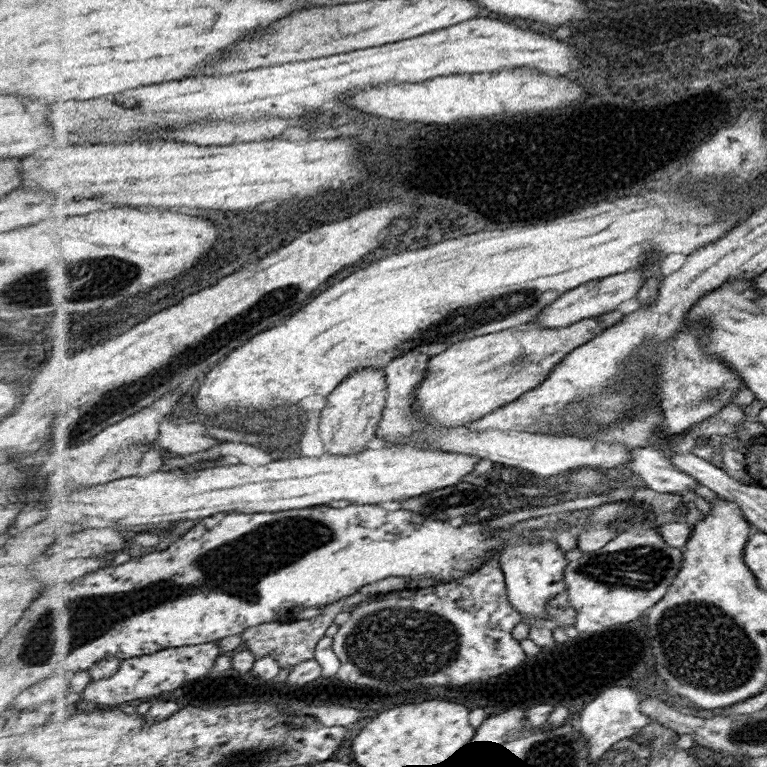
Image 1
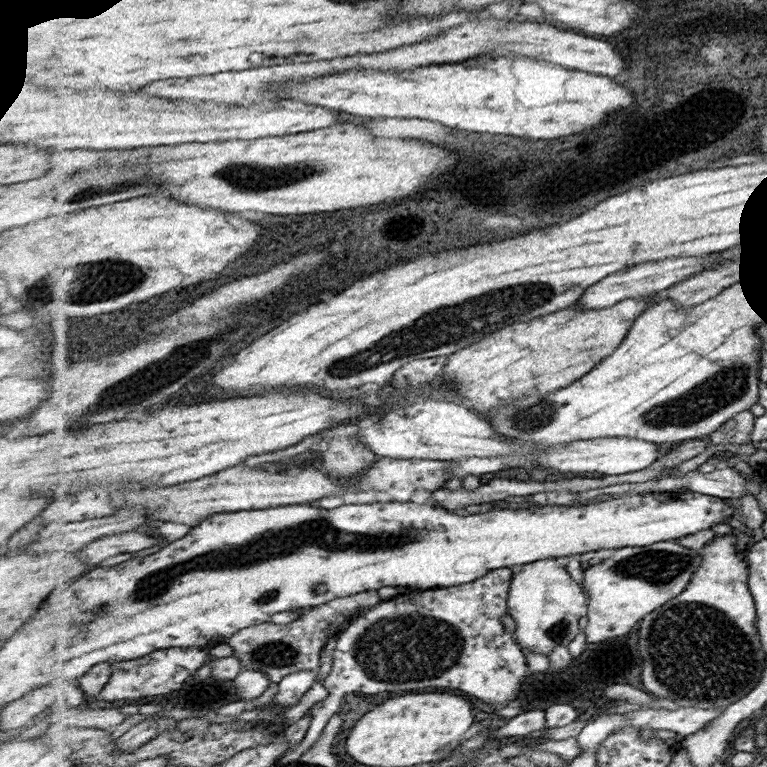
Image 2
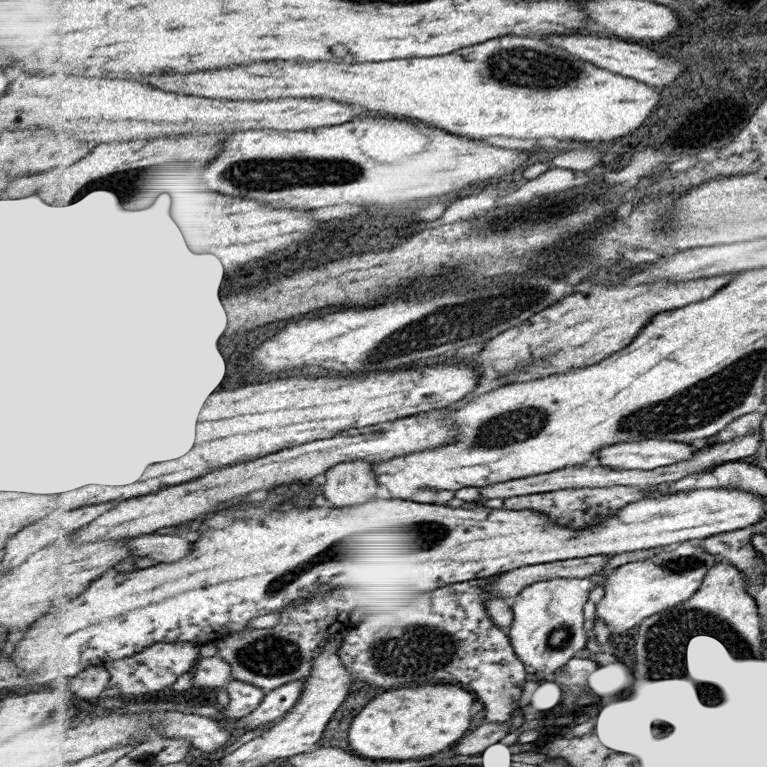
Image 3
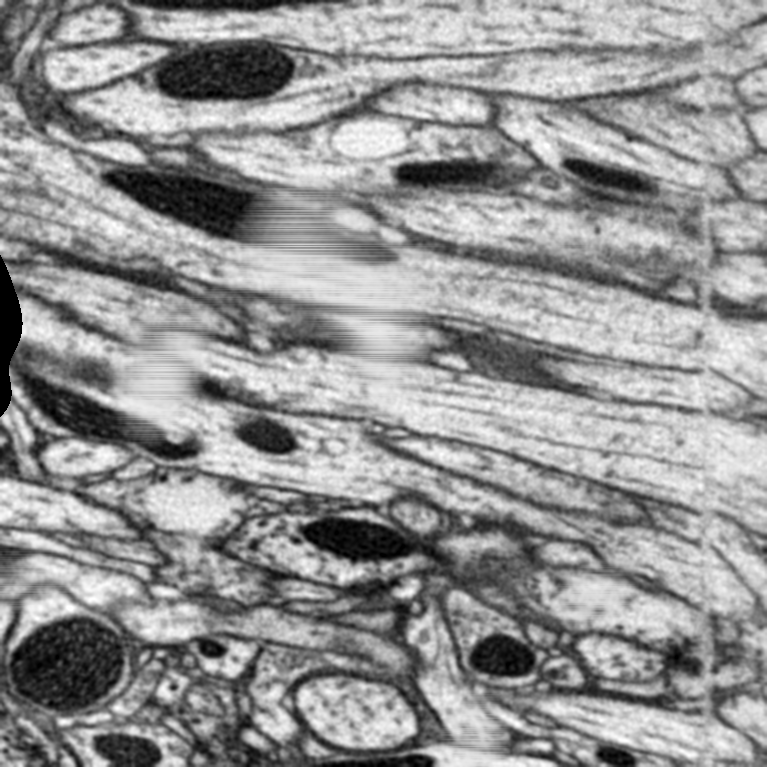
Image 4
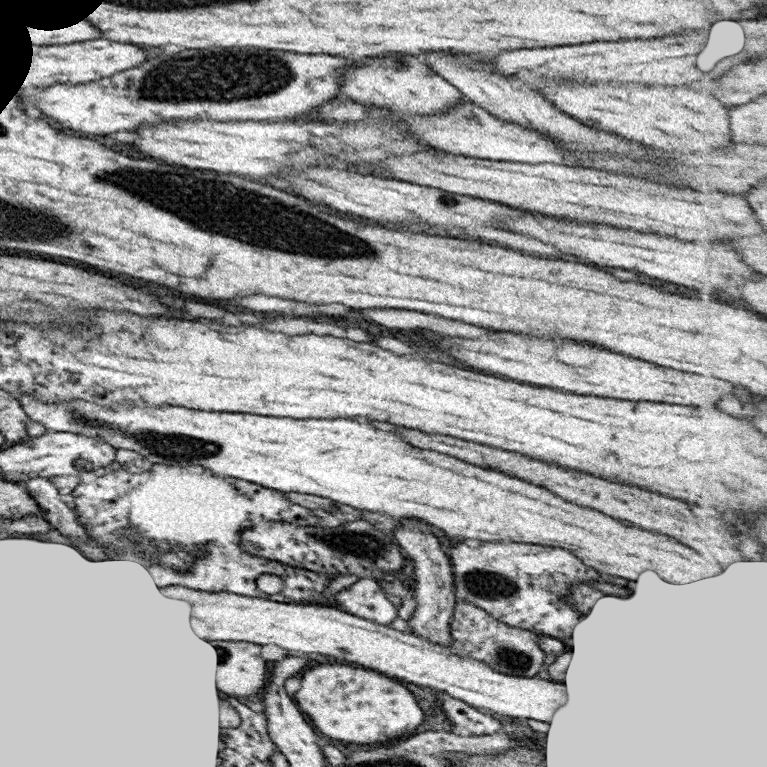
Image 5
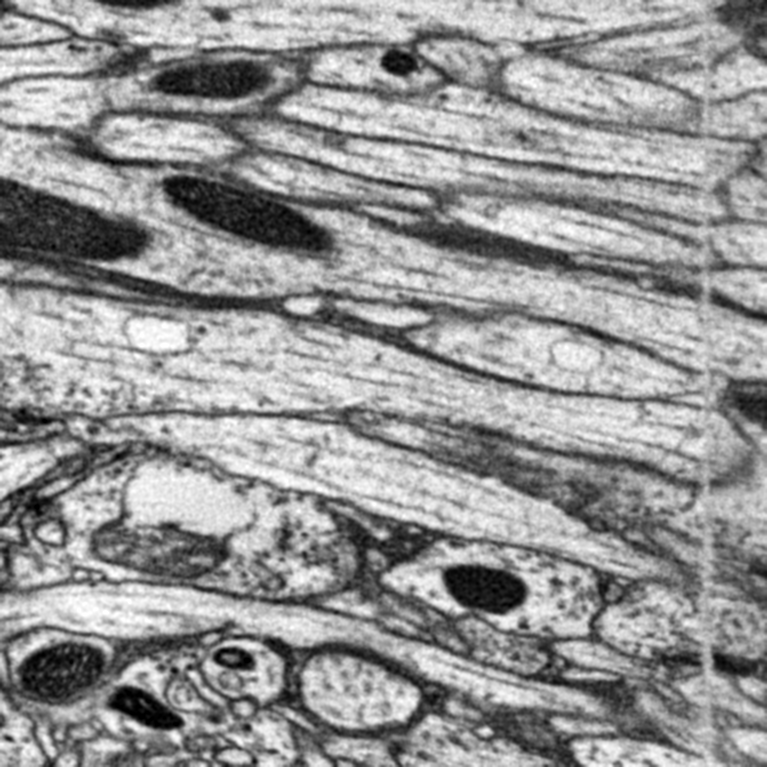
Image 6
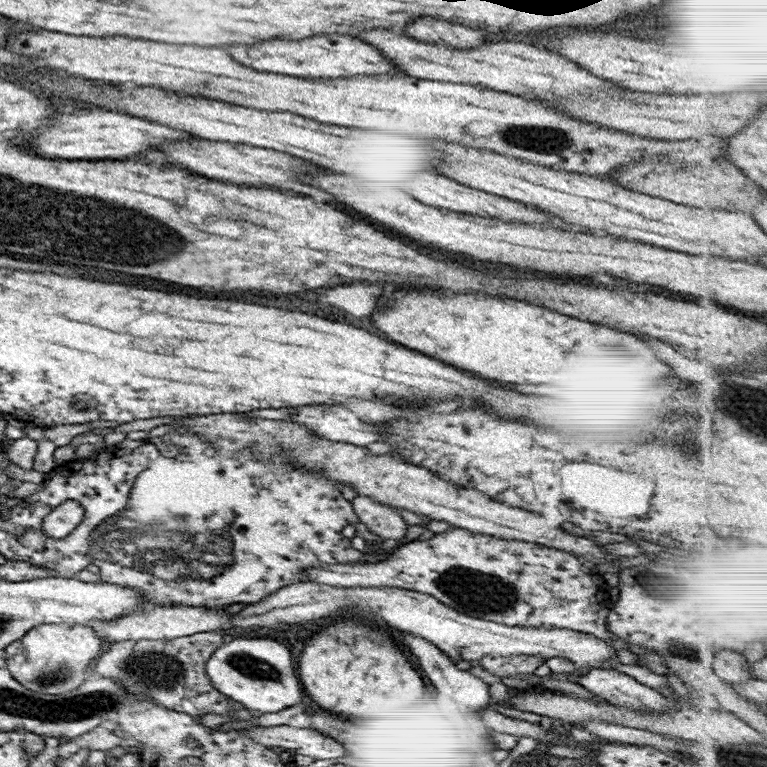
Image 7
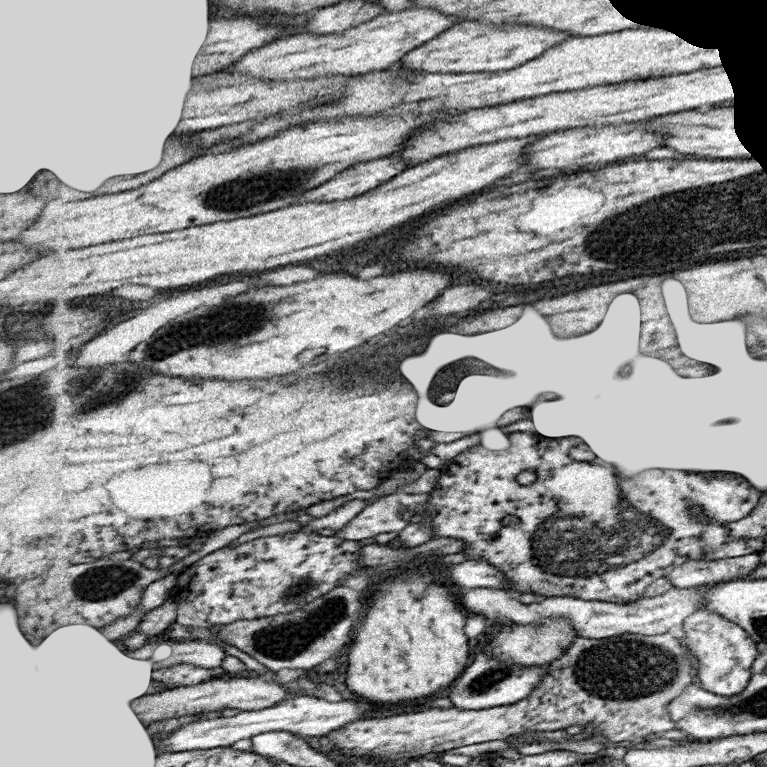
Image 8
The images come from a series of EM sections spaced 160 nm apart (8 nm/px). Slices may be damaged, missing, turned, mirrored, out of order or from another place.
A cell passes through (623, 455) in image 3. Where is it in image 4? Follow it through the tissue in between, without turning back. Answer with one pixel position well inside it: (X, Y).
(65, 457)

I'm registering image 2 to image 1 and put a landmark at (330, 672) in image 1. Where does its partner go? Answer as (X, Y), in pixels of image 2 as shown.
(330, 672)

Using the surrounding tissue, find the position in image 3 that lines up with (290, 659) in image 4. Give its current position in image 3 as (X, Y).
(476, 659)

